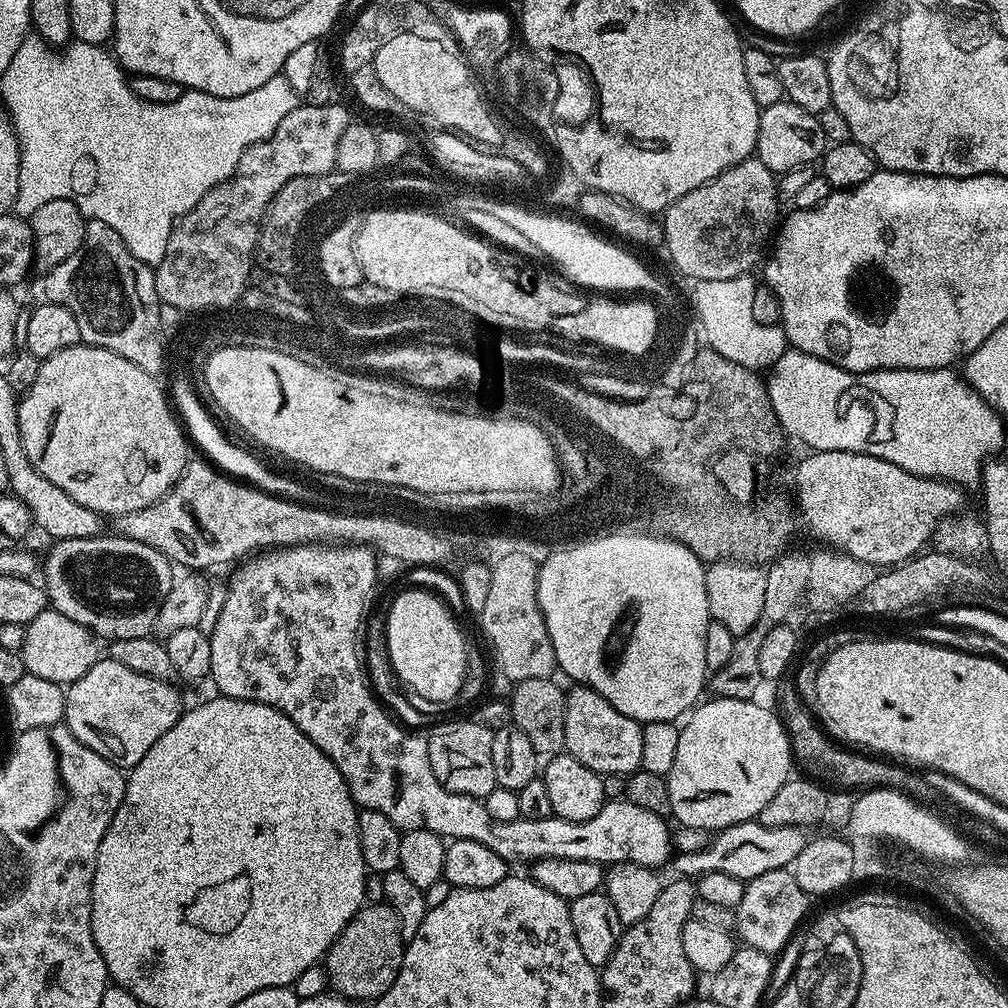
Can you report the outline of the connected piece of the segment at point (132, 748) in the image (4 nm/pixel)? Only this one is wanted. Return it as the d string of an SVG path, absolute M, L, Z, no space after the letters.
M100 658L97 659L94 666L90 666L90 670L86 670L86 674L82 674L82 678L78 678L74 683L67 685L63 723L67 724L70 734L74 734L74 738L78 738L78 742L82 742L82 746L90 746L90 750L102 754L102 758L106 758L111 764L116 765L117 768L130 770L135 764L142 762L146 750L150 750L150 746L154 746L154 742L158 742L158 738L162 738L162 734L166 734L166 730L170 730L170 726L174 726L174 722L178 722L182 705L180 705L180 692L175 688L176 686L175 683L166 680L155 680L146 674L137 674L134 670L129 670L128 667L122 666L122 662Z

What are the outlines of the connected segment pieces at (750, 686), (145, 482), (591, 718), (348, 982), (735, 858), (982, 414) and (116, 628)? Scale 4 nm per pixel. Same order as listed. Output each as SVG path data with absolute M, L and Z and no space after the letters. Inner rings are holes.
M789 550L783 556L778 557L771 564L767 565L766 571L766 602L762 606L762 614L756 625L746 634L736 637L734 642L734 654L730 654L730 662L726 666L715 669L710 676L710 688L713 688L715 695L721 700L751 700L757 699L756 691L760 684L765 683L762 670L758 667L758 650L762 650L762 641L774 626L780 624L780 616L796 604L796 596L800 596L800 588L804 588L804 580L808 580L808 564L803 551L795 552Z
M81 342L73 348L67 348L58 354L47 356L40 362L38 378L34 378L34 386L30 386L18 400L20 406L18 430L22 438L22 446L26 450L26 458L30 458L34 470L38 470L38 474L42 474L42 478L50 478L50 482L54 482L54 486L58 486L58 490L66 490L66 494L70 494L70 498L74 498L74 502L100 513L101 517L115 518L126 515L128 512L142 510L144 507L158 502L175 486L190 461L189 437L166 395L165 389L163 387L160 389L160 382L157 377L146 374L146 370L134 366L134 362L105 348L96 348L93 344Z
M572 686L567 689L566 702L566 742L567 755L578 758L582 766L600 773L601 777L623 776L641 771L642 725L640 721L614 710L602 694L592 688Z
M383 902L365 903L354 918L338 934L338 938L328 948L323 967L328 967L328 980L332 983L331 991L347 998L363 1002L375 1002L398 978L398 970L402 966L405 940L402 938L402 926L394 914L394 910Z
M747 820L729 828L719 829L709 845L697 853L676 852L671 857L670 868L680 878L699 878L706 874L734 874L745 882L758 878L770 870L787 869L798 858L806 843L803 828L771 828L756 820Z
M789 350L778 358L778 362L770 370L772 377L767 377L768 397L772 403L772 409L776 415L776 422L785 433L788 432L796 440L801 440L808 450L825 452L826 450L850 450L870 454L874 458L882 458L886 462L894 462L902 470L906 470L915 476L928 476L932 480L946 480L949 484L957 486L979 485L980 469L984 467L989 458L995 457L996 452L1004 444L1005 417L996 409L988 405L975 390L968 385L963 375L957 374L952 368L931 368L930 370L914 370L913 368L881 368L878 372L848 372L845 368L834 366L822 358L814 358L805 352Z
M117 534L66 538L55 541L51 546L48 557L42 560L42 587L48 593L48 602L53 610L66 614L66 618L74 618L74 622L90 629L97 637L105 636L108 642L118 638L142 638L153 631L159 607L170 594L174 579L174 568L167 557L142 542Z

